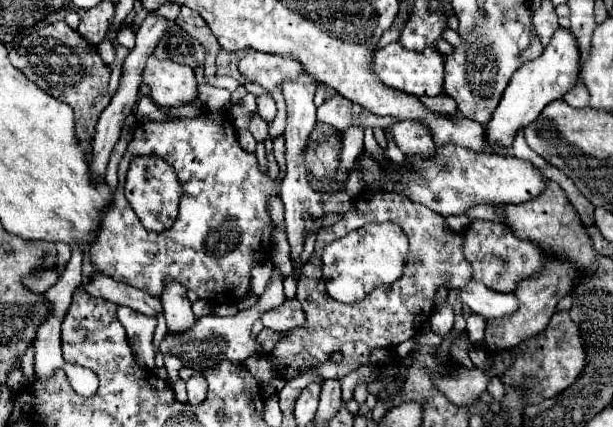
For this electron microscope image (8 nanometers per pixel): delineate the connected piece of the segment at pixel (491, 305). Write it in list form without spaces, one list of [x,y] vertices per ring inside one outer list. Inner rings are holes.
[[[470,281],[464,289],[454,289],[448,293],[448,303],[464,303],[472,313],[482,315],[484,319],[500,319],[518,309],[514,293],[498,293],[488,289],[480,281]]]

